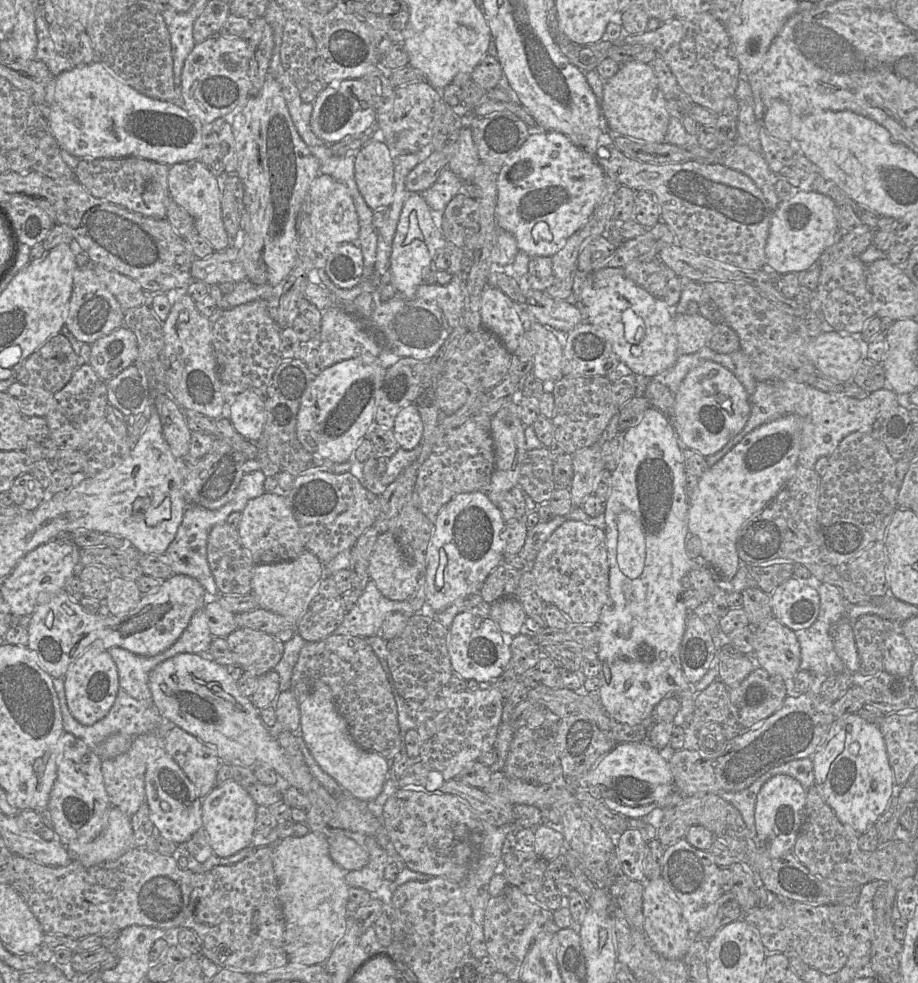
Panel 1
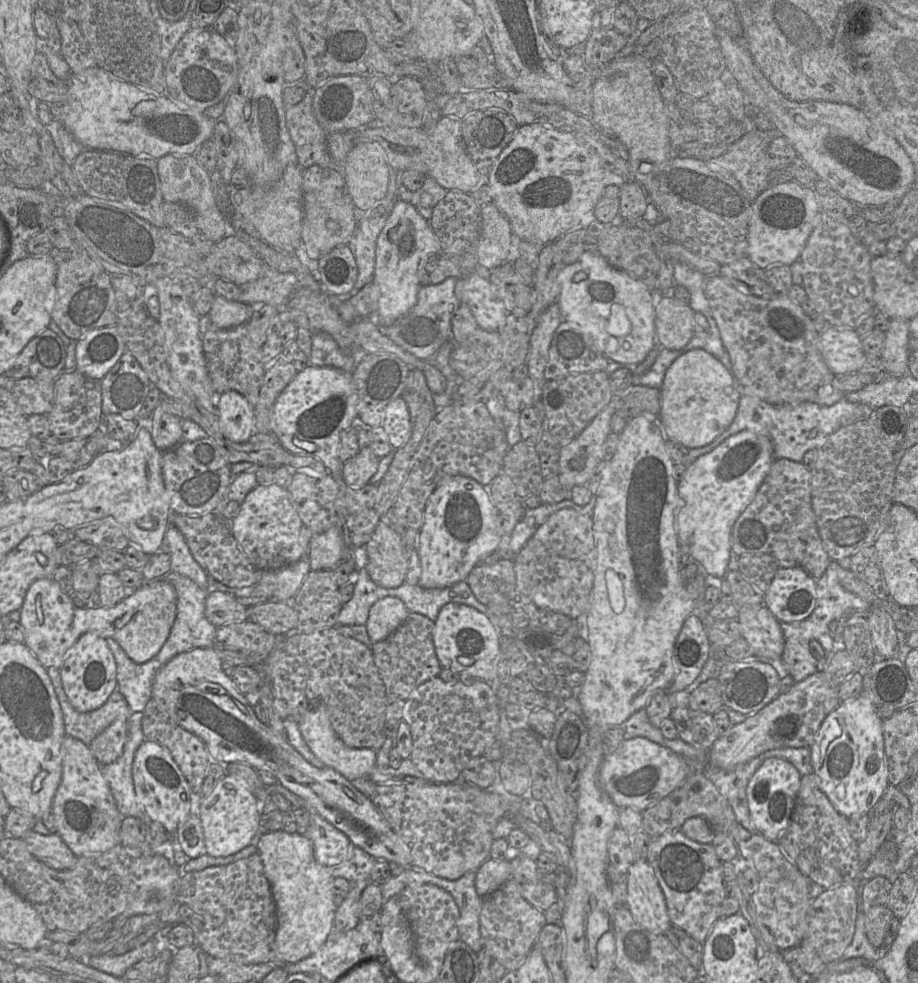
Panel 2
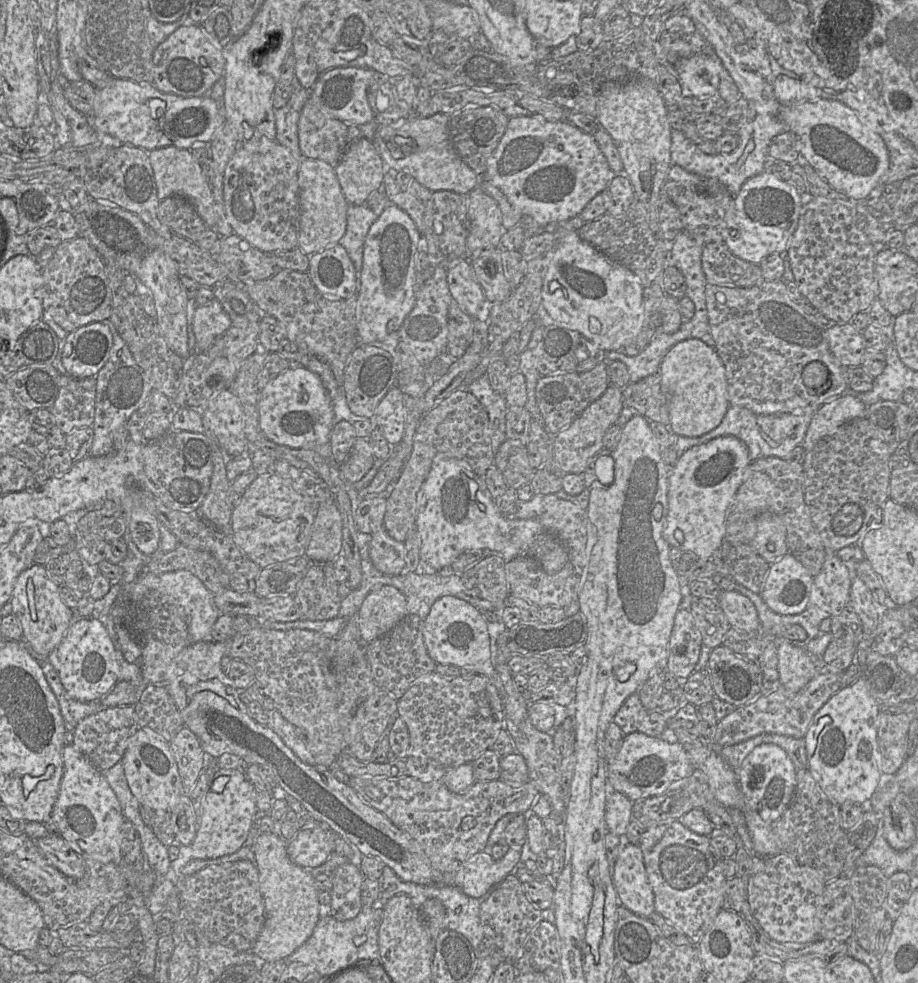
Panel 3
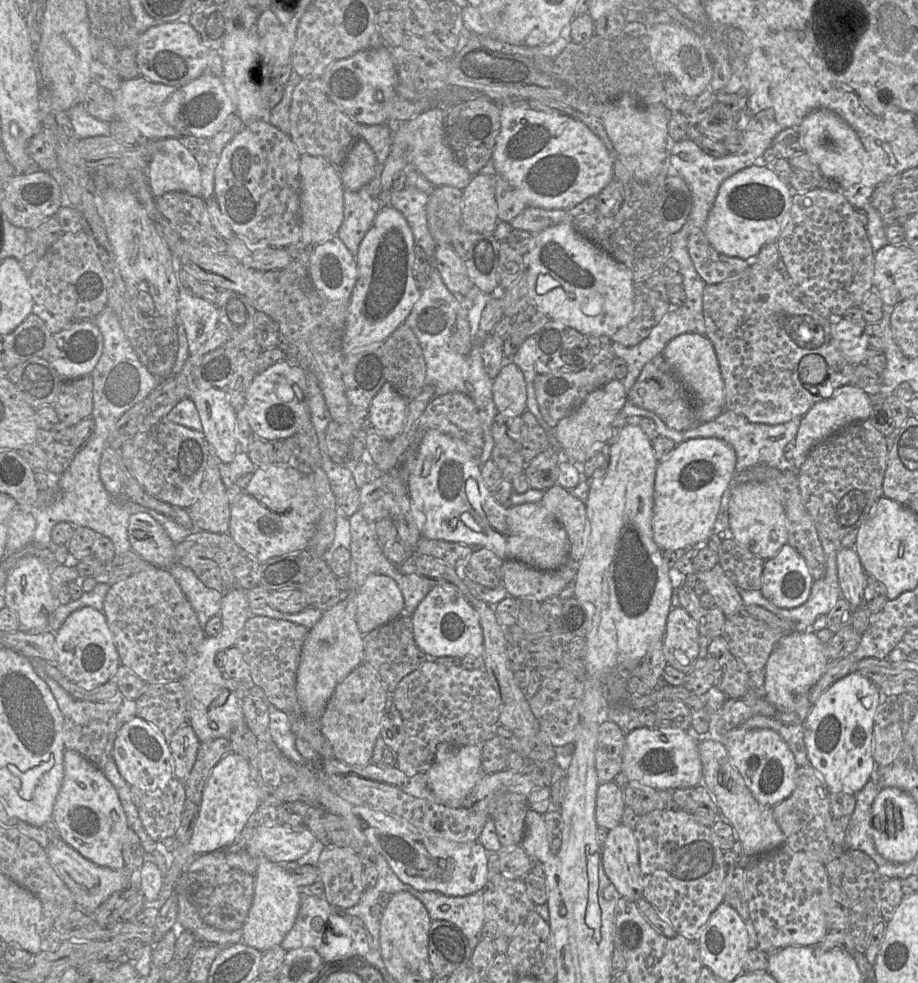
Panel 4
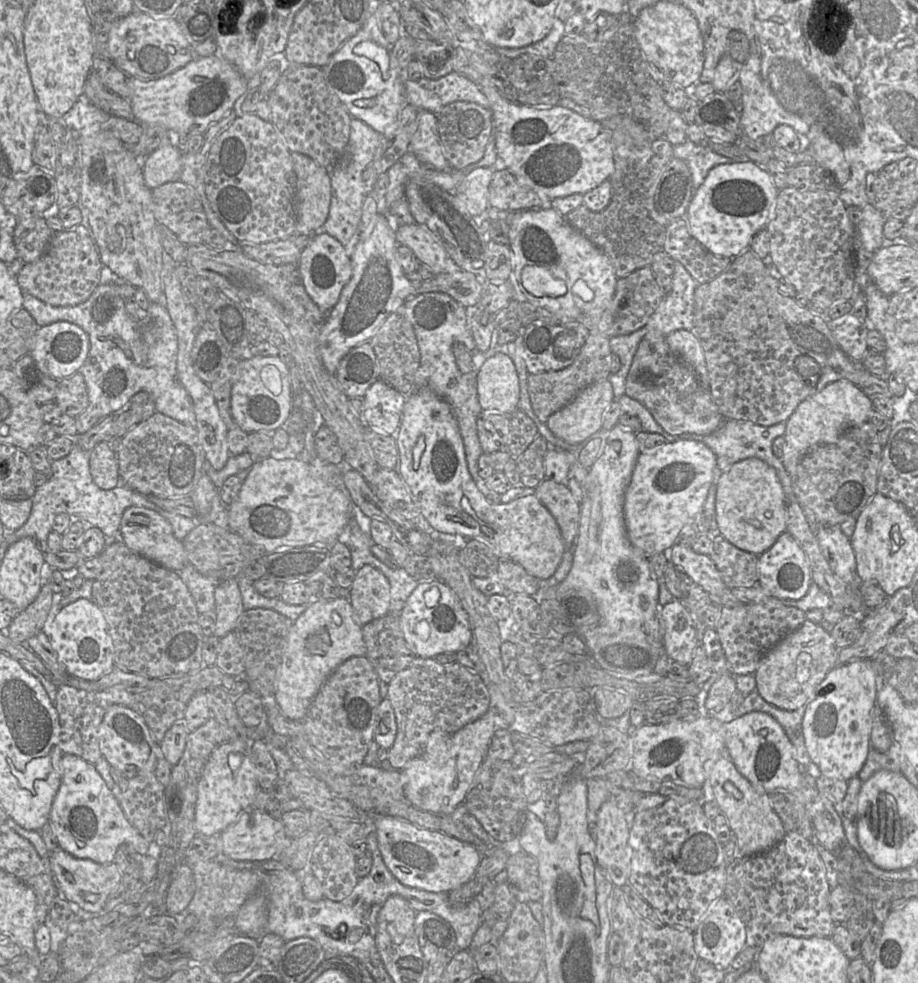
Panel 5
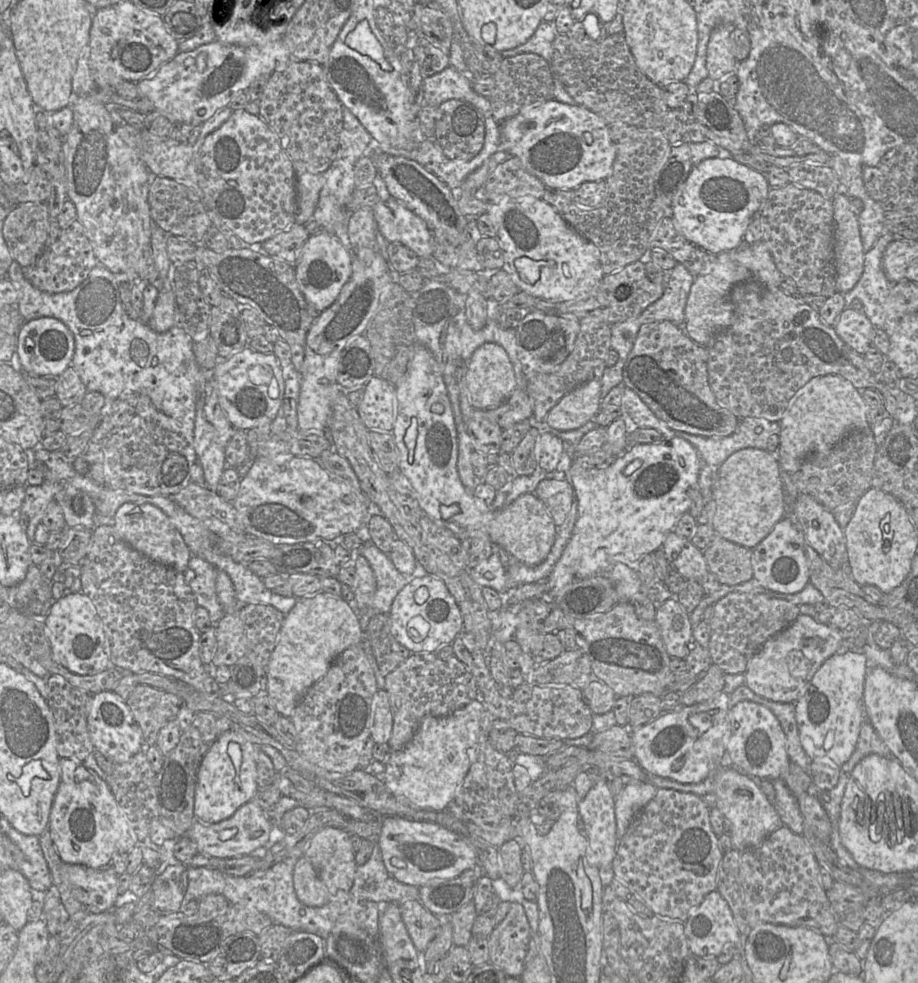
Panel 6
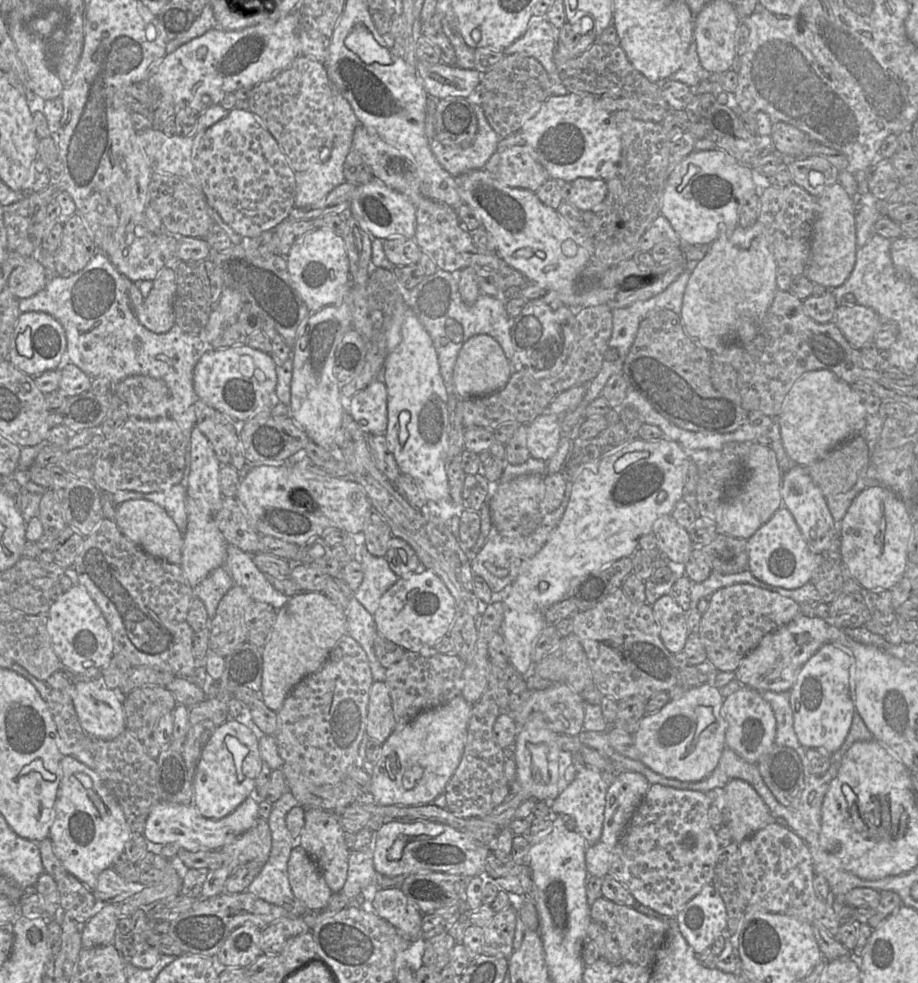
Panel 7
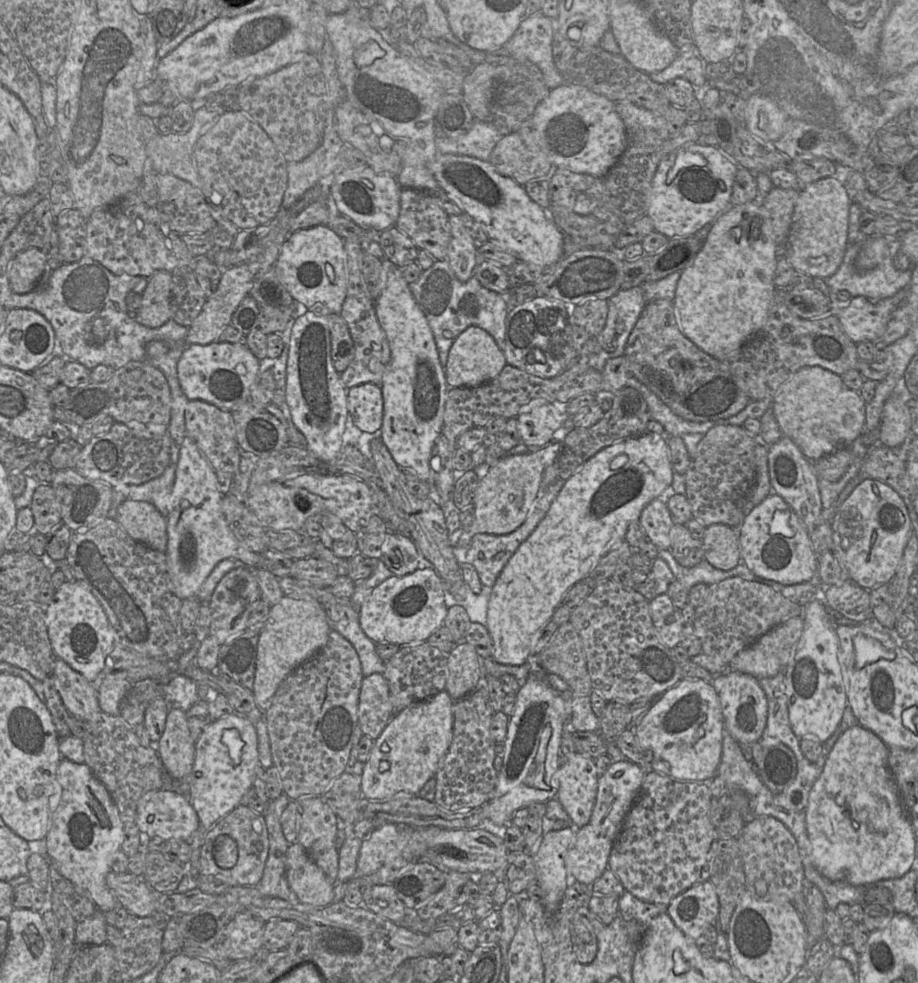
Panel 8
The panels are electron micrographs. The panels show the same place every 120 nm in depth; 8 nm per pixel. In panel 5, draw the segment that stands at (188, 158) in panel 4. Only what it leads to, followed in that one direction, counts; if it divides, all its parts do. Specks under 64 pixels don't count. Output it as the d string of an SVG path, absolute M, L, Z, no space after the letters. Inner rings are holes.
M171 143L161 145L143 161L143 176L146 185L154 188L173 181L180 181L182 154Z

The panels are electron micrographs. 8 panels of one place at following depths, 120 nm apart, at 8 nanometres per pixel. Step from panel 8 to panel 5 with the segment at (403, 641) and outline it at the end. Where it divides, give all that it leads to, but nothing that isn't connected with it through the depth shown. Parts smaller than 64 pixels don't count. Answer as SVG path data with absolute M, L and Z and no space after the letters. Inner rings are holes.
M440 580L418 583L402 609L400 625L407 646L417 657L421 658L435 658L445 652L457 653L472 642L472 632L467 612L454 591Z

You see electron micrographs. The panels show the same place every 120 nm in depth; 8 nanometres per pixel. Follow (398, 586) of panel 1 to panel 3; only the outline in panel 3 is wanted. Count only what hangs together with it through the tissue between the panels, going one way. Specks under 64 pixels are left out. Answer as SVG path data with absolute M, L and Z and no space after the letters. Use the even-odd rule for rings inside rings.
M382 526L371 535L369 554L374 567L385 575L405 571L405 546L393 539Z

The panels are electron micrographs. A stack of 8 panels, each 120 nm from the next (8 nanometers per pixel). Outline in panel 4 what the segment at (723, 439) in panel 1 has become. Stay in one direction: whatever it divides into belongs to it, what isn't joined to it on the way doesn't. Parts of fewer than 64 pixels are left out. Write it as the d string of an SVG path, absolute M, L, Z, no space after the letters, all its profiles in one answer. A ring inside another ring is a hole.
M683 333L668 342L663 357L695 406L696 423L708 422L725 409L725 388L715 349L706 335Z

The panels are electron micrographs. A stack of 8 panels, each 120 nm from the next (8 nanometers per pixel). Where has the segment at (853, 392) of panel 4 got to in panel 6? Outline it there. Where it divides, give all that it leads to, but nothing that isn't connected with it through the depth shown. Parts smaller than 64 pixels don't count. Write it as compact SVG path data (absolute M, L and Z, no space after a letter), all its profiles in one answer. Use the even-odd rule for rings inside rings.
M828 374L809 380L791 398L779 421L781 469L794 474L806 459L827 454L852 431L869 427L869 408L860 390L840 375Z

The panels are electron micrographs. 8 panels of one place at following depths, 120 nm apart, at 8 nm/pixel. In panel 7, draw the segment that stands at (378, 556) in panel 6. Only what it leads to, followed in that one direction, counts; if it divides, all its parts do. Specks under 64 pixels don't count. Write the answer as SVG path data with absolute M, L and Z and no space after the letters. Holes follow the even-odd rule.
M365 544L356 547L355 560L361 563L363 580L353 597L373 615L378 609L382 595L393 586L398 577L389 567L384 556L375 557L371 555Z

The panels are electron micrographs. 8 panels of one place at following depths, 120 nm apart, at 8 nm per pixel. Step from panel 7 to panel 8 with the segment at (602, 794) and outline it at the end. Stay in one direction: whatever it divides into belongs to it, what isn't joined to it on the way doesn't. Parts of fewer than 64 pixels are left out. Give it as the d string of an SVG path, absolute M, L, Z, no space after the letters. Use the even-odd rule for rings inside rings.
M577 752L572 757L565 757L555 772L557 799L560 801L576 828L587 825L596 802L599 774L595 759Z

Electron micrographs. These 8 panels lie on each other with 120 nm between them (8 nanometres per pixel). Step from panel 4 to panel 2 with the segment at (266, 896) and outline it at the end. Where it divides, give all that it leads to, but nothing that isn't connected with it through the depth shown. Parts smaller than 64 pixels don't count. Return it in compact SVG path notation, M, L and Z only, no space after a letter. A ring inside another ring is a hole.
M284 831L266 832L260 834L255 843L259 853L272 896L276 906L276 960L277 967L296 963L314 954L325 943L328 935L334 929L334 917L337 906L334 903L334 877L330 866L319 864L313 852L312 841L305 835L289 834Z

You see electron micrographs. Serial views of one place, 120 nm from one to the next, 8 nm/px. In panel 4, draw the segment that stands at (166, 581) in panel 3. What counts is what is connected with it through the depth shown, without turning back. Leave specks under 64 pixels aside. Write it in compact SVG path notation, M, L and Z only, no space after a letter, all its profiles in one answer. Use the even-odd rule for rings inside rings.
M175 563L167 569L179 584L204 629L207 621L219 614L223 593L209 588L189 568Z

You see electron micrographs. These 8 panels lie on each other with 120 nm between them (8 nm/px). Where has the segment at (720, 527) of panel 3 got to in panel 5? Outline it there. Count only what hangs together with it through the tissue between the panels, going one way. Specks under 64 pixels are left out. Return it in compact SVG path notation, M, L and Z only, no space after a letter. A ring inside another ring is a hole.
M678 439L640 453L624 495L624 522L630 543L646 558L671 548L682 528L704 511L717 467L716 456L703 442Z

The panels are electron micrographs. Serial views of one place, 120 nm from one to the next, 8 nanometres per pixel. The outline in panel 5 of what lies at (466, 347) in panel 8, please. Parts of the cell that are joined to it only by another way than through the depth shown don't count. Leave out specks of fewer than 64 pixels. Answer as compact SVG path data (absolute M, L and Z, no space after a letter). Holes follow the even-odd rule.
M500 352L482 356L477 374L477 394L484 411L511 416L519 410L520 384L511 358Z

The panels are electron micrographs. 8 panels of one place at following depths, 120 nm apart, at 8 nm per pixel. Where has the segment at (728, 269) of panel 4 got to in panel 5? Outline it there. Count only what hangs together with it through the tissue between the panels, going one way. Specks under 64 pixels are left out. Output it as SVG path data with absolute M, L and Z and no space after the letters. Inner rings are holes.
M684 217L668 224L663 252L682 263L698 284L707 283L726 271L733 259L716 256L705 249L690 234Z

